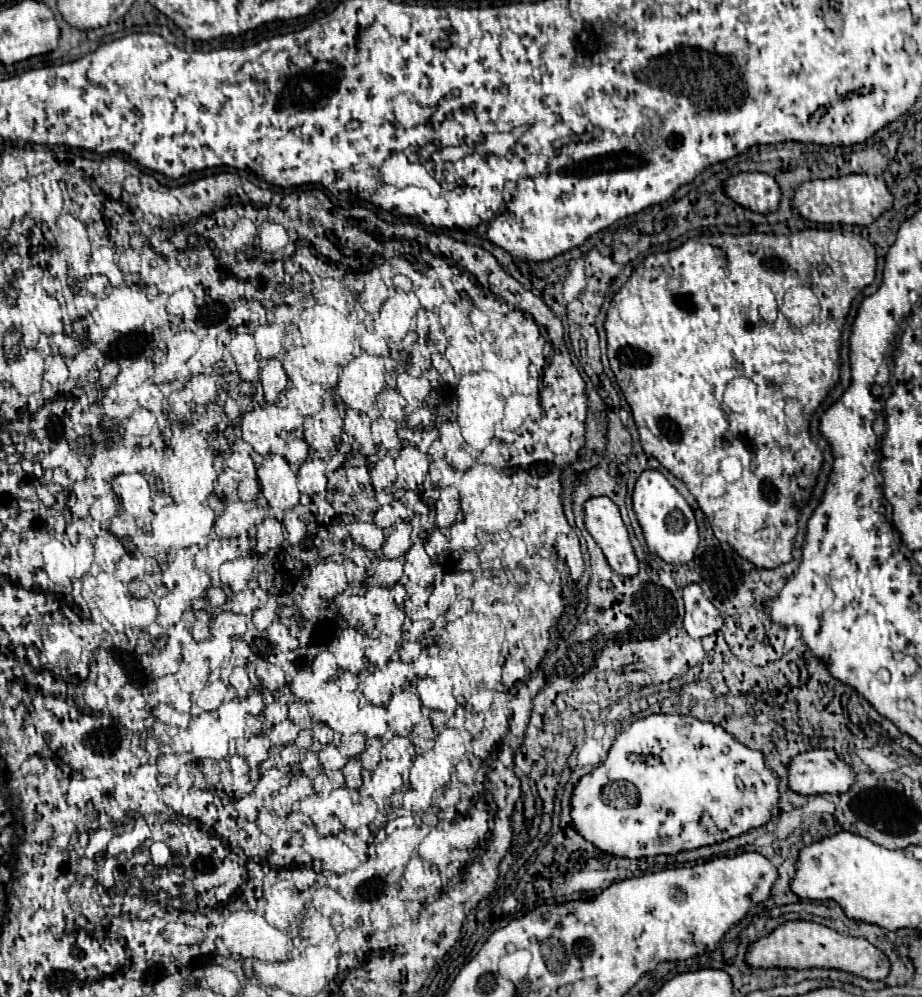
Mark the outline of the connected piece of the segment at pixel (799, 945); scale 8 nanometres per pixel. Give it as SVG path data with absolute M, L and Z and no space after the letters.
M788 921L772 931L768 937L750 945L746 963L752 967L782 967L782 969L840 969L864 977L868 981L882 981L890 973L888 957L862 937L846 937L812 921Z

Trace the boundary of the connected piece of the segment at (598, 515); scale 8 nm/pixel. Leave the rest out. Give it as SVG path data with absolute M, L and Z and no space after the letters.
M596 497L586 501L584 521L590 535L604 551L610 567L624 577L636 575L638 559L616 503L608 497Z

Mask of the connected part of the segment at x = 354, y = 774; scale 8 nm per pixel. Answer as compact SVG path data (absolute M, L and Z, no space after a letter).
M350 757L349 760L357 761L357 763L347 763L342 769L345 776L345 784L349 789L359 790L363 785L362 773L364 769L359 760L356 760L354 757Z

